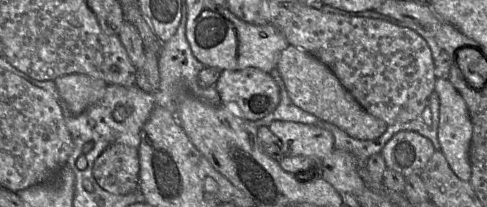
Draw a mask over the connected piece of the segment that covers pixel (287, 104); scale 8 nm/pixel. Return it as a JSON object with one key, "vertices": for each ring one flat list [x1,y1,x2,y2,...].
{"vertices":[[272,70,270,72,271,76,276,81,277,85,280,89,280,102,277,108,267,115,266,117,252,121,252,123,257,126,267,126,269,128,269,125,272,121,293,121,293,122,300,122,303,124,312,124,316,125,317,123,325,122,324,120,318,118,317,116,308,113,301,108,297,107,292,100,289,97,287,88,285,86,284,81,282,81,277,75,277,70]]}

